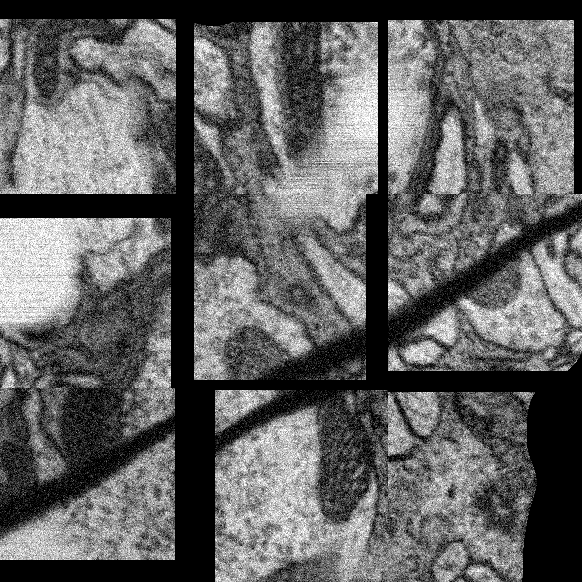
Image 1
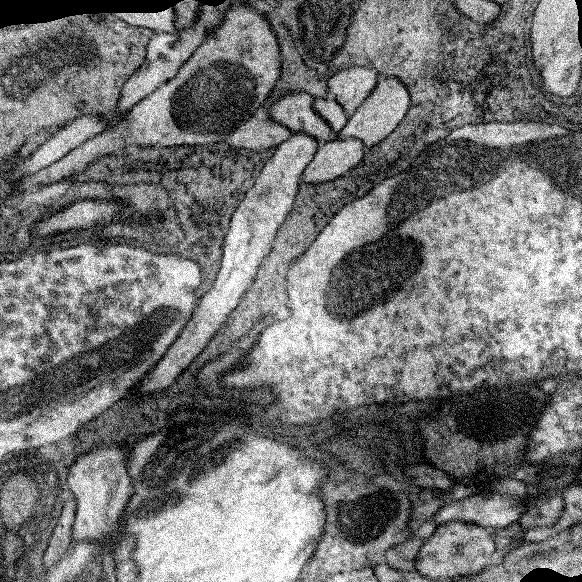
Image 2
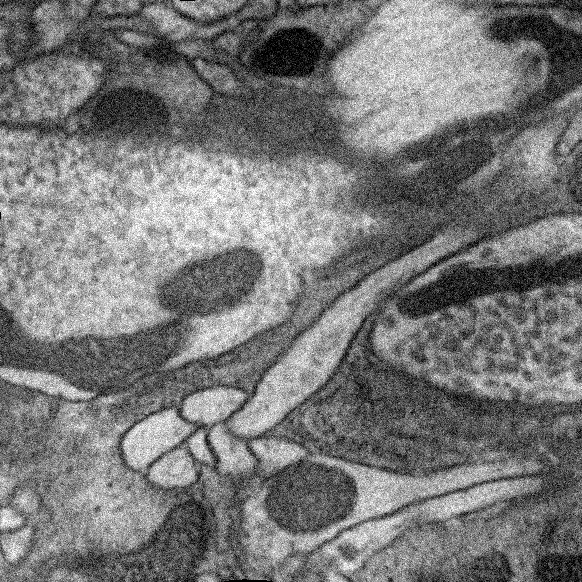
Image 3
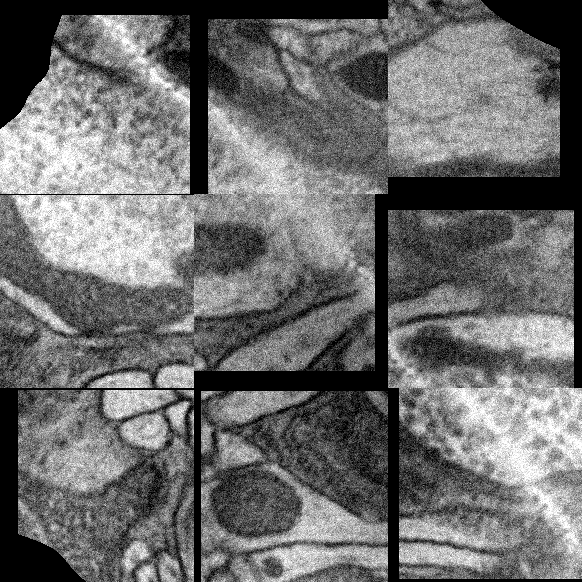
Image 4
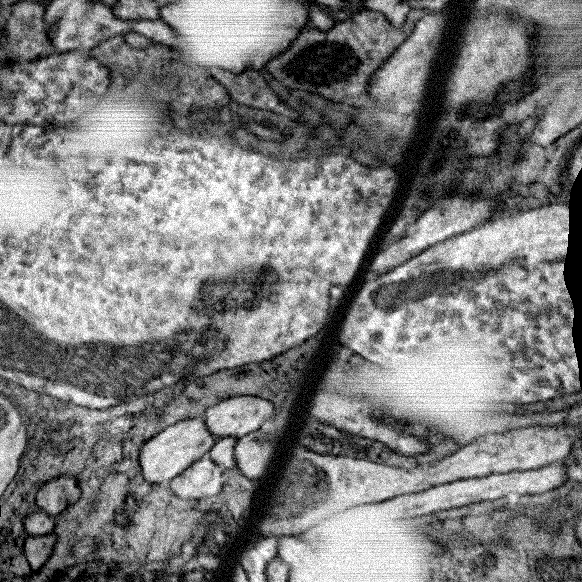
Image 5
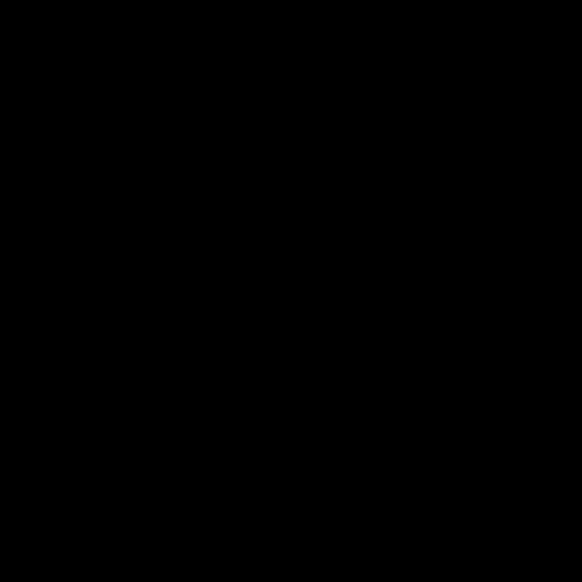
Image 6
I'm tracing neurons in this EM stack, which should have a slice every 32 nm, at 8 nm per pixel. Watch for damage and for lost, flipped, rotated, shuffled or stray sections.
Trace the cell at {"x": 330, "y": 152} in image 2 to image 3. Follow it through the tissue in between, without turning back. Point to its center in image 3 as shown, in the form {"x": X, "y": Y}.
{"x": 217, "y": 404}

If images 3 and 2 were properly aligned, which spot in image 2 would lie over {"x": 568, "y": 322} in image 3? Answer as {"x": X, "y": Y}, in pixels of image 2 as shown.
{"x": 17, "y": 341}

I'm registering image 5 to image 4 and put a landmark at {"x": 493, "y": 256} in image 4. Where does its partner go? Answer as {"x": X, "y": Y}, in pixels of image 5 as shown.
{"x": 461, "y": 170}

